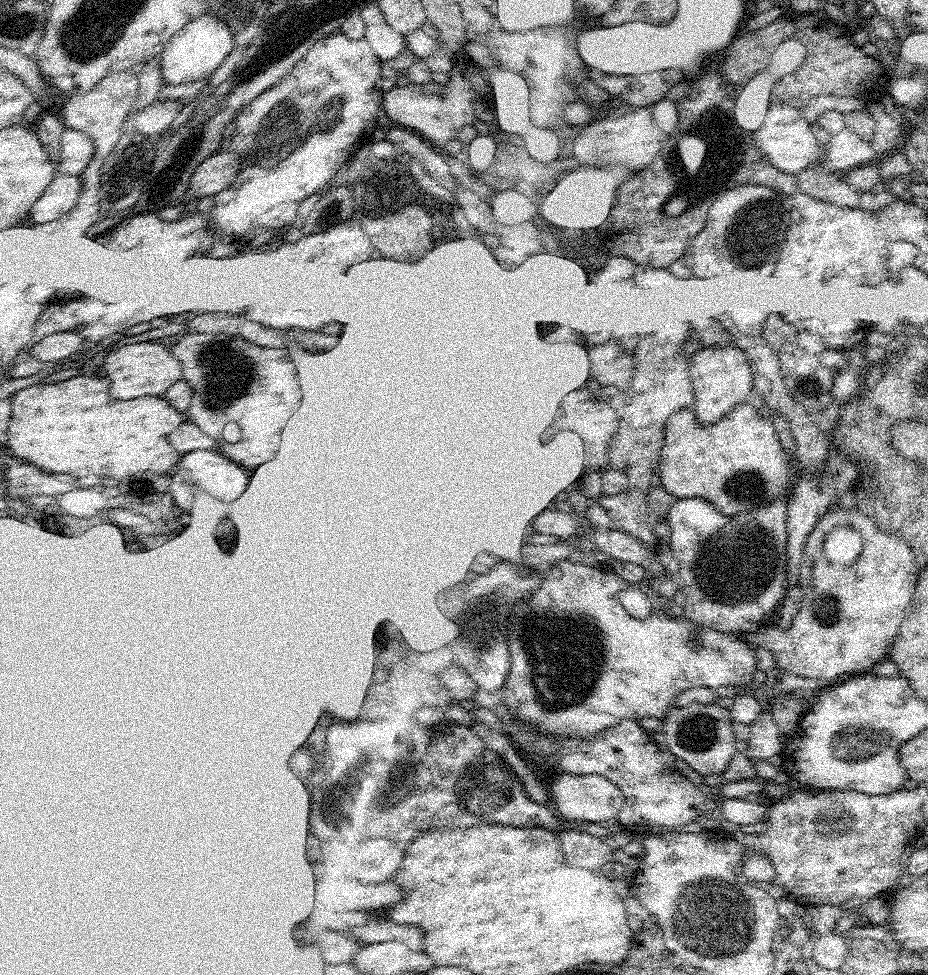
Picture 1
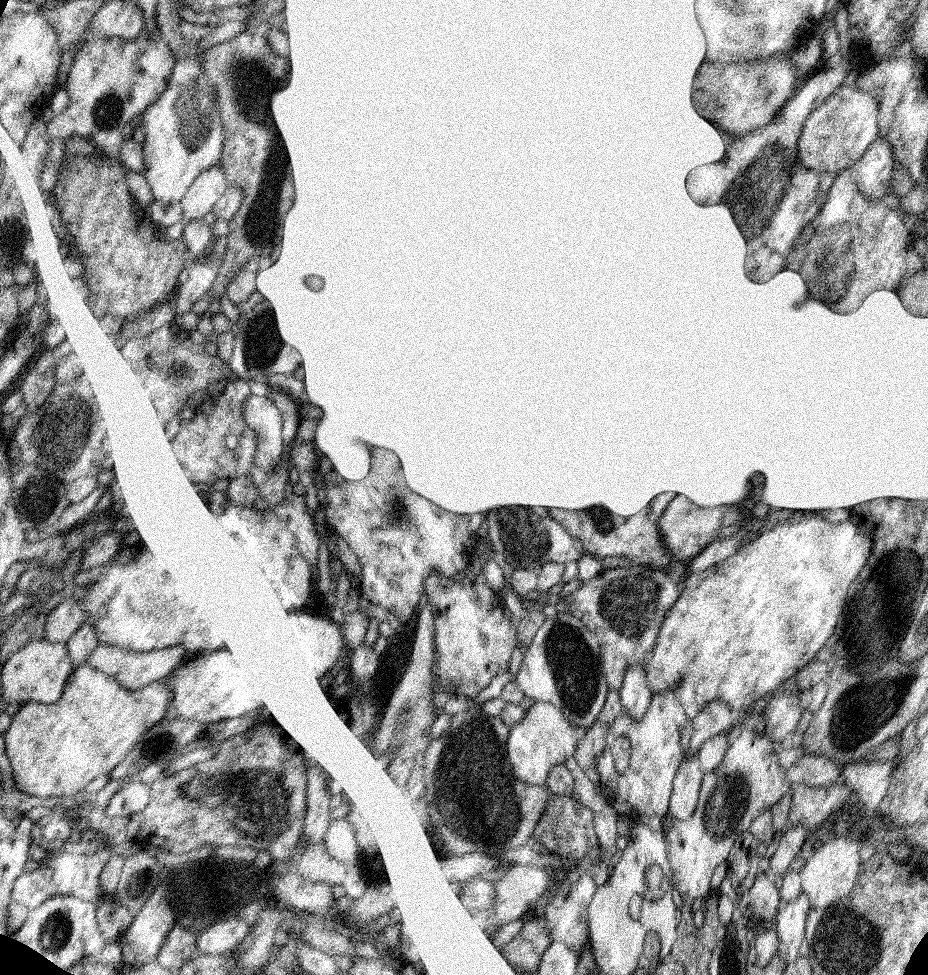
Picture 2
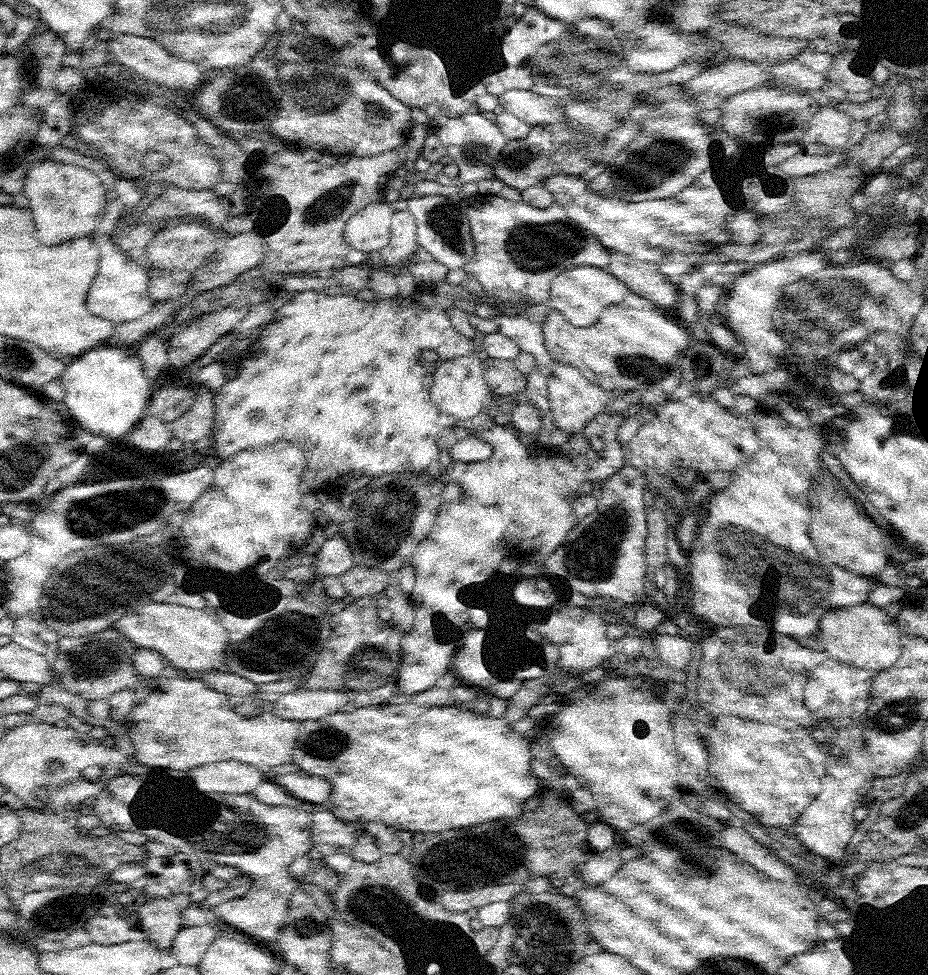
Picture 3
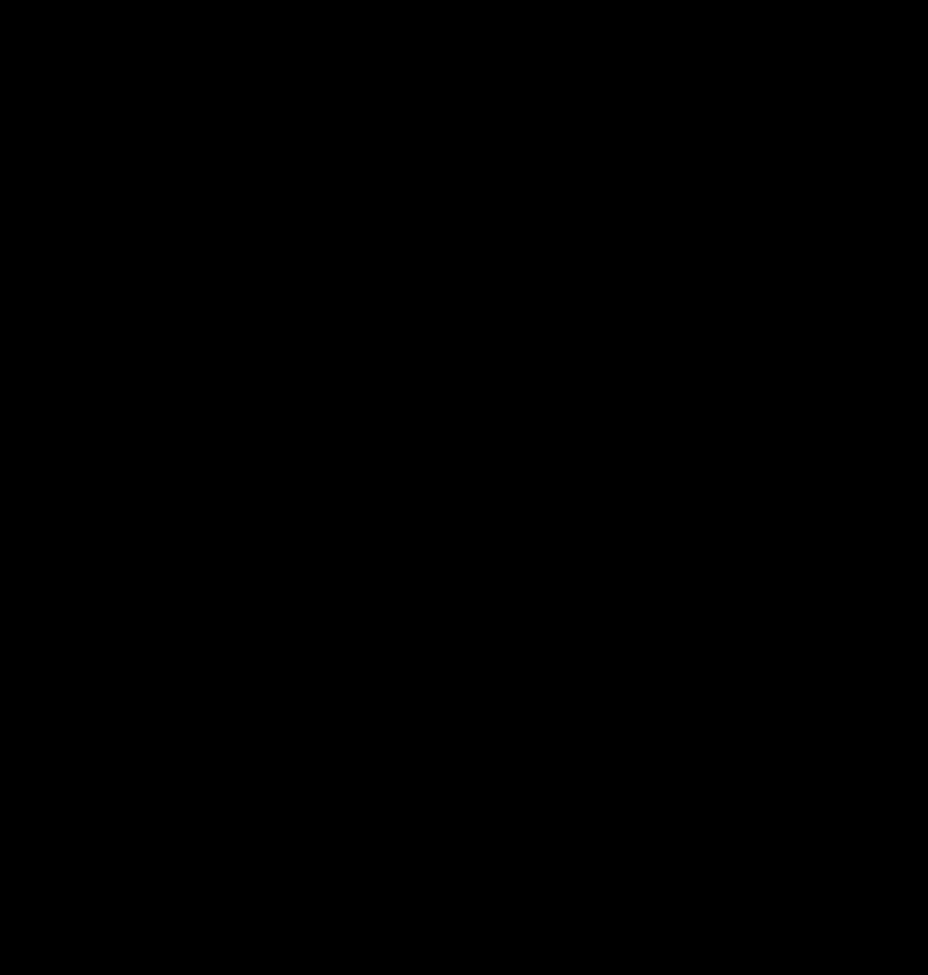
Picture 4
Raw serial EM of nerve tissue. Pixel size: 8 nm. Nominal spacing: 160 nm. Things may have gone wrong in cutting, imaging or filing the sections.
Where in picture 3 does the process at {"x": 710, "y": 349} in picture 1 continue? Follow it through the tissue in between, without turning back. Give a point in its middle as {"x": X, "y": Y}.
{"x": 580, "y": 294}

